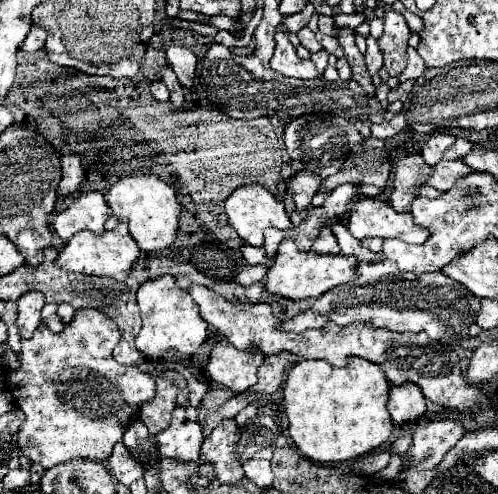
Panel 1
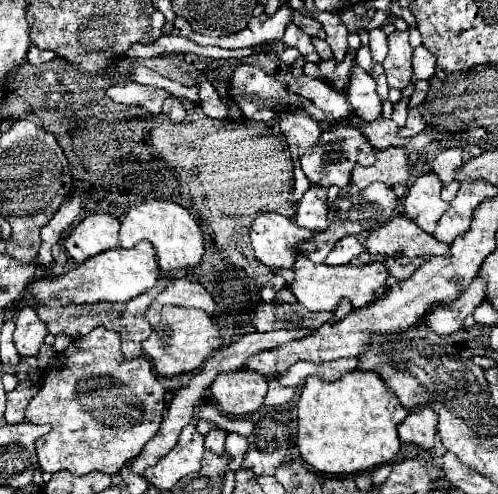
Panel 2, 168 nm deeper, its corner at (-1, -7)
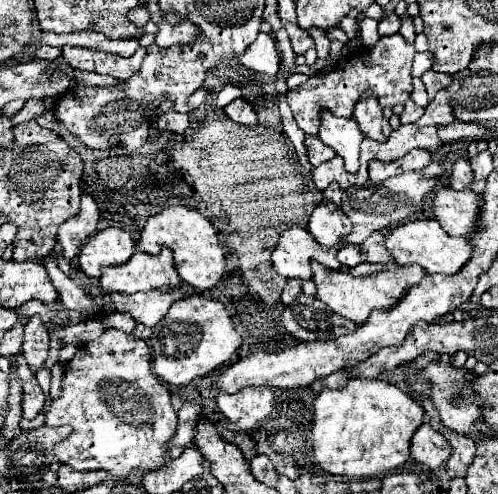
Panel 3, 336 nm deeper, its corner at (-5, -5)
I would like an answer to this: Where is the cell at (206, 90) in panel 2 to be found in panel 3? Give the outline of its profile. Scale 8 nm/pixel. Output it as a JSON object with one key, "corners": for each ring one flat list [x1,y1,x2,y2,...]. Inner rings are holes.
{"corners":[[233,99,225,107,225,115,237,123,243,123,243,125,257,125,257,115,245,99]]}

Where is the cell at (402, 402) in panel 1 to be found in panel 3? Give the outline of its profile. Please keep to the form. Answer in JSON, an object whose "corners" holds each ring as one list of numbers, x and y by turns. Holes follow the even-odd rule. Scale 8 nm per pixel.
{"corners":[[423,423,415,437,411,439,411,457,419,463,423,463,429,469,441,467,451,455,451,447,445,441,441,431,435,431,429,423]]}

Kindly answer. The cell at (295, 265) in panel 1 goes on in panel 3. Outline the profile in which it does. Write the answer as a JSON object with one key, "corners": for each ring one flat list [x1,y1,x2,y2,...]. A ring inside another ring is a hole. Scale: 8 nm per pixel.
{"corners":[[311,263,311,271,313,271,313,283,317,287,317,299,323,301,323,305,327,305,327,309,331,309,333,313,343,315,345,319,355,321,357,325,365,323,369,313,373,309,389,309,393,307,401,293,419,283,425,275,423,267,419,265,405,265,405,267,397,267,395,271,381,271,381,273,371,273,365,277,353,277,347,271,335,271,335,269,327,269,319,263]]}

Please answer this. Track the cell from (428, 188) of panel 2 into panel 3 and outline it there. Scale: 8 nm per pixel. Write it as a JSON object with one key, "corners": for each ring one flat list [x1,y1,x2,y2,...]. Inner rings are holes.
{"corners":[[437,187,433,193,433,215,441,229,453,237,465,237,477,225,481,197,471,191]]}

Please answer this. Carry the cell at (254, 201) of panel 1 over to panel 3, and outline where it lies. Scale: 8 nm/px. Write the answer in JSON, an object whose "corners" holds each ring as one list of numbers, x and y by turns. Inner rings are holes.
{"corners":[[289,225,271,253,273,269,283,277,311,279,311,261,317,261,329,269,341,269,337,249,323,249,307,229]]}

